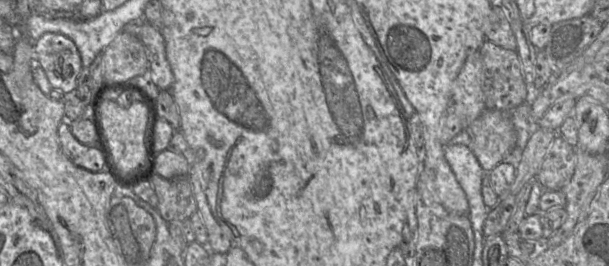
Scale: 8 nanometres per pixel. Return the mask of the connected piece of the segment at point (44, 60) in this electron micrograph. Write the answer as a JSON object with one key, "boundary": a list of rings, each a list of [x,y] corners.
{"boundary":[[[46,33],[34,41],[34,60],[45,71],[53,89],[75,92],[83,68],[75,43],[65,35]]]}

